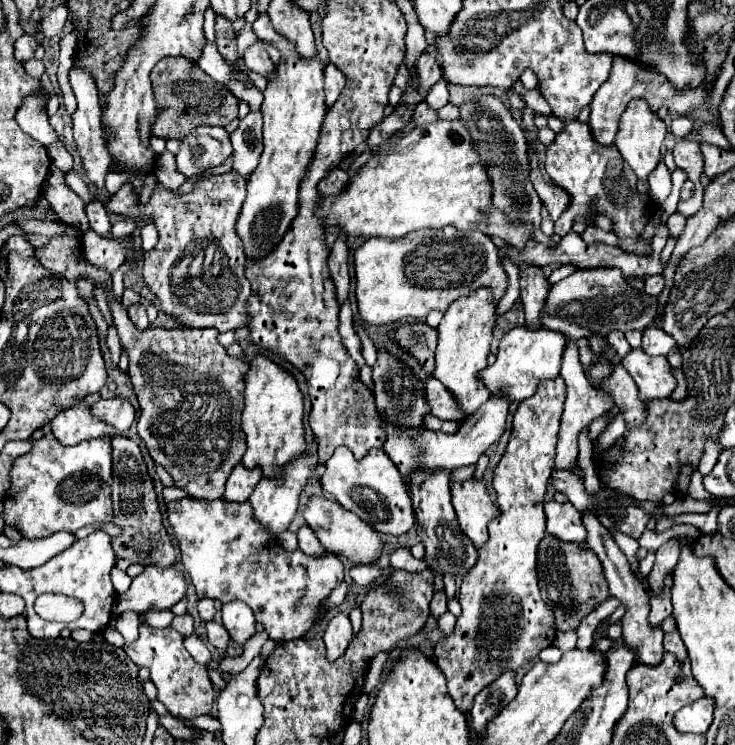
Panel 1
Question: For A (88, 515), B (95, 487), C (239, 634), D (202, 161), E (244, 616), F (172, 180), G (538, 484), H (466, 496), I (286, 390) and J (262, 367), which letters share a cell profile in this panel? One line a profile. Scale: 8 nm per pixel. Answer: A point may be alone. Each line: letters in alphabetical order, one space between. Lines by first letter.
A B
C E
D
F
G
H
I J

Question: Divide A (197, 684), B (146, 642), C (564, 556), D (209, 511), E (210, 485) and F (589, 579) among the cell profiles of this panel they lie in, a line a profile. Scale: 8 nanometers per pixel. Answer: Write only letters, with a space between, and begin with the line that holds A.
A B
C F
D
E

